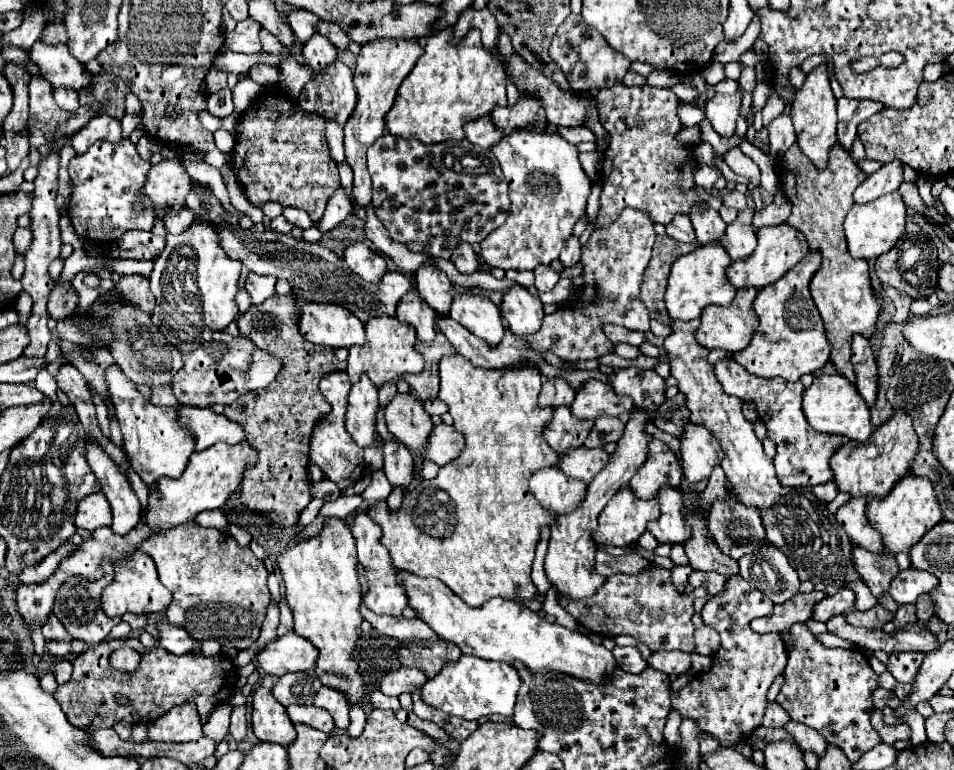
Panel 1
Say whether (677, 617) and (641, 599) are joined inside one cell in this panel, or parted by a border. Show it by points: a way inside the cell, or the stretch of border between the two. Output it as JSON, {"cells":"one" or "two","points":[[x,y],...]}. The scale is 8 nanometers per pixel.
{"cells":"one","points":[[666,599]]}

